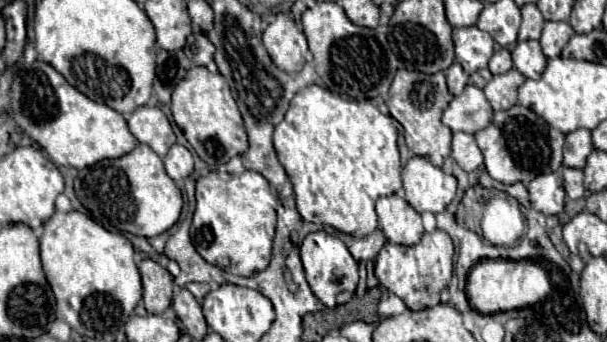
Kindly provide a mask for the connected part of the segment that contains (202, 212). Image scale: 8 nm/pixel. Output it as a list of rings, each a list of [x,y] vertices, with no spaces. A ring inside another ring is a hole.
[[[209,172],[197,180],[197,206],[191,224],[195,250],[222,270],[239,276],[253,276],[267,268],[275,236],[275,206],[267,180],[255,172],[243,174]]]

